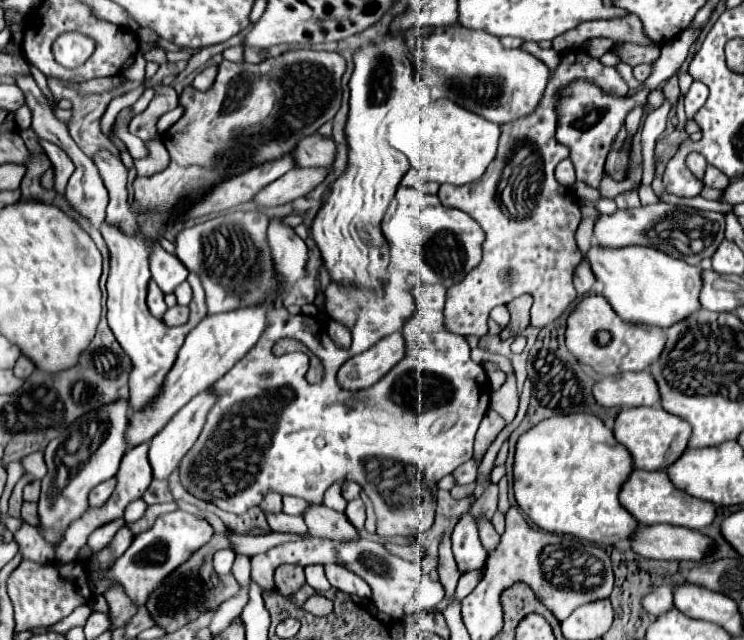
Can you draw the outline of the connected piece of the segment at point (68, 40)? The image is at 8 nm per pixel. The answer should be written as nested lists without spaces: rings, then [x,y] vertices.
[[[78,32],[63,34],[63,41],[53,43],[52,52],[59,65],[67,69],[75,69],[91,57],[93,39]]]

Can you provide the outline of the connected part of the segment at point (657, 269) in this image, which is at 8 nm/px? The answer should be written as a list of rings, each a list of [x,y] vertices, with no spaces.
[[[591,245],[587,259],[595,277],[603,283],[603,297],[623,321],[669,329],[701,309],[701,267],[689,265],[653,247],[601,249],[599,245]]]

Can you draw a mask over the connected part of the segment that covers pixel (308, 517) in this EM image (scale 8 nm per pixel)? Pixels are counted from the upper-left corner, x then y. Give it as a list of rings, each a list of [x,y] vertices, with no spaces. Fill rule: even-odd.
[[[309,505],[303,511],[303,519],[309,527],[309,533],[315,537],[329,537],[329,539],[357,539],[357,529],[349,523],[345,513],[329,509],[325,505]]]

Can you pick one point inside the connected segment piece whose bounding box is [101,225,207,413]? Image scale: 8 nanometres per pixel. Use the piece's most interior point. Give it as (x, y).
(152, 347)

